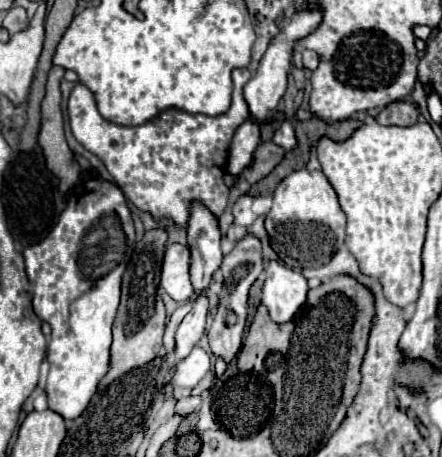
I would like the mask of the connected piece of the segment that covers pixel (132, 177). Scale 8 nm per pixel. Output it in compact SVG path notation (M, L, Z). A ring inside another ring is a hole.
M236 68L232 72L232 82L234 82L232 106L222 116L190 114L190 112L184 112L184 110L168 108L168 110L160 112L156 118L152 118L152 120L148 120L148 122L144 122L140 126L120 126L120 124L114 124L114 122L102 118L100 112L98 112L98 106L96 106L96 98L90 92L90 88L86 88L84 84L78 84L72 90L70 100L68 100L70 128L72 128L74 138L86 150L96 154L104 162L104 166L112 174L118 188L124 192L124 196L136 208L140 208L144 212L150 212L154 218L172 218L178 226L186 226L192 200L204 202L216 216L220 216L224 212L224 208L226 208L230 188L224 184L222 174L226 170L228 152L230 152L230 140L234 136L234 130L238 128L238 124L242 124L242 120L246 120L250 116L248 104L246 104L246 100L242 96L242 88L244 88L244 84L248 80L250 80L248 68Z

